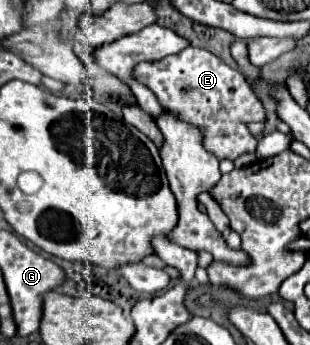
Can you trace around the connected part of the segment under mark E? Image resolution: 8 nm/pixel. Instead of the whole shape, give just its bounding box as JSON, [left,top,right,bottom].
[132,46,266,160]

